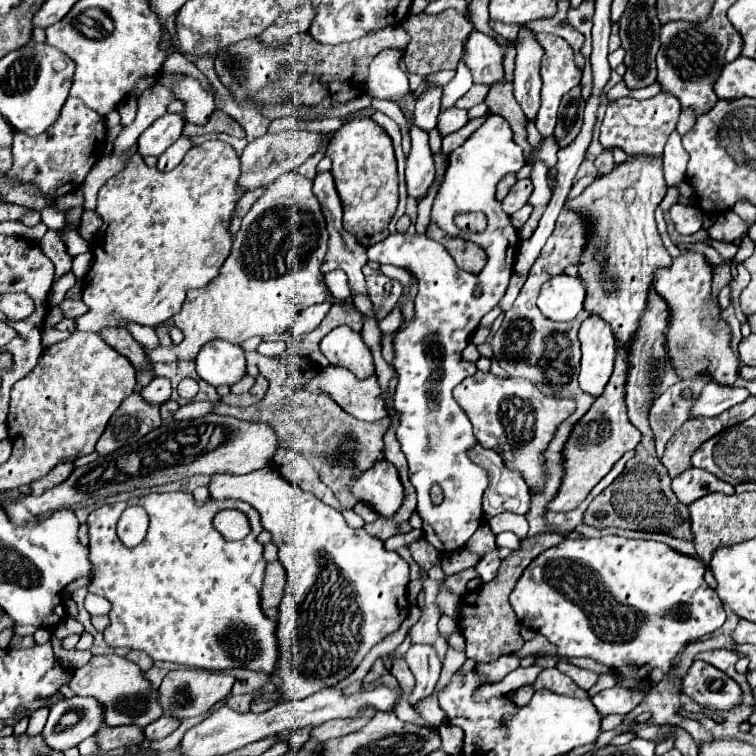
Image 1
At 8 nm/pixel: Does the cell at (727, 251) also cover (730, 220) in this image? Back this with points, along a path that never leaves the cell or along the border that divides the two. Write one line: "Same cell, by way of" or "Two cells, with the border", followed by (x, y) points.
Two cells, with the border (709, 237), (714, 238), (714, 240), (721, 240), (727, 243), (738, 244)

